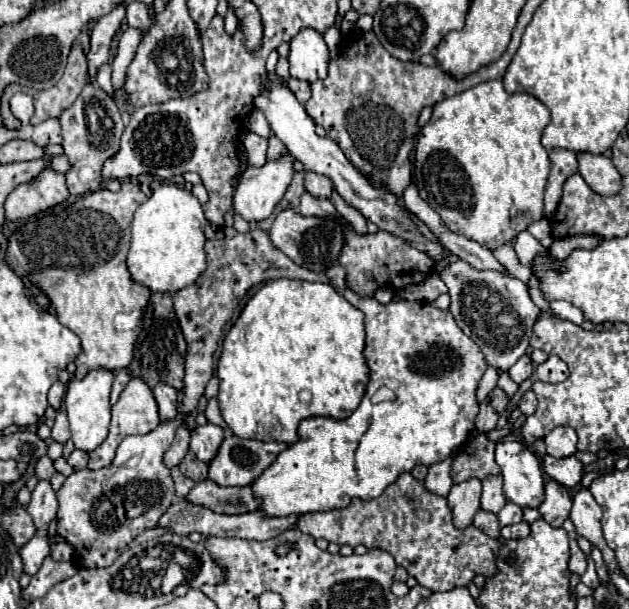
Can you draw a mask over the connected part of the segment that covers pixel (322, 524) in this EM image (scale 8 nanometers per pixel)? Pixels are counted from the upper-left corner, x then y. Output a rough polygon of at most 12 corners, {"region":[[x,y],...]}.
{"region":[[407,472],[295,528],[387,550],[419,586],[495,572],[499,540],[453,526]]}

